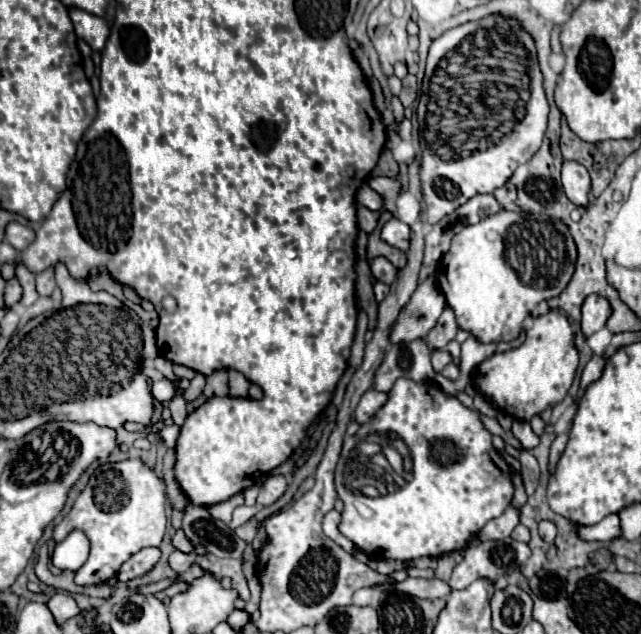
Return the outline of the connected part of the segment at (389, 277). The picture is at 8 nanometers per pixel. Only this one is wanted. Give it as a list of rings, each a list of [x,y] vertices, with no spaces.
[[[376,257],[372,261],[374,277],[387,285],[391,285],[397,275],[397,269],[384,257]]]

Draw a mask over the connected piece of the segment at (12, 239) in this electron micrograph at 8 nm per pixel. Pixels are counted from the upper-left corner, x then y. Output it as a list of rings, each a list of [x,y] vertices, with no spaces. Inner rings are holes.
[[[8,223],[6,225],[6,241],[16,251],[24,251],[34,241],[34,231],[30,227],[20,225],[20,223]]]

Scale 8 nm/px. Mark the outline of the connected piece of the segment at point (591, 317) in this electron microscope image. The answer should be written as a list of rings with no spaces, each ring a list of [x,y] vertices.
[[[588,295],[582,305],[582,331],[586,337],[596,333],[610,319],[610,301],[602,295]]]

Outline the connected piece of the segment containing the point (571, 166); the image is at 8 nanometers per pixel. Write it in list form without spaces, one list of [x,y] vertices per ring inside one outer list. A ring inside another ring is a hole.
[[[564,161],[562,167],[562,185],[564,191],[568,195],[568,199],[576,205],[576,207],[588,207],[590,203],[590,175],[588,171],[574,161]]]

